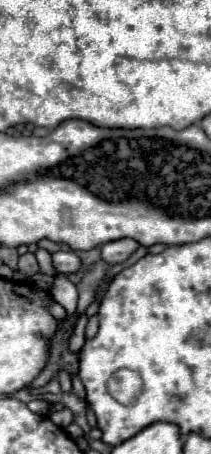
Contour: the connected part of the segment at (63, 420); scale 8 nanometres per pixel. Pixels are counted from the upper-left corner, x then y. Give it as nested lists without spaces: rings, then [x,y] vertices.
[[[64,408],[64,410],[60,410],[60,412],[52,412],[52,414],[50,414],[50,420],[52,420],[56,426],[66,428],[68,424],[72,424],[72,412],[70,412],[68,408]]]

